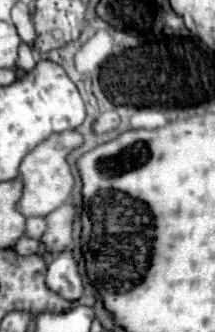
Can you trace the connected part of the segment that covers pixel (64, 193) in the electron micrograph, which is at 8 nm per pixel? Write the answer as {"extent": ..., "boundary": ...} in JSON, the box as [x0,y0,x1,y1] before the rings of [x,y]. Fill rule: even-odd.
{"extent":[20,130,84,216],"boundary":[[[72,130],[66,134],[52,134],[48,140],[38,144],[24,160],[20,166],[20,178],[24,182],[24,192],[22,192],[22,214],[26,216],[48,216],[52,210],[62,206],[72,194],[74,188],[74,176],[68,166],[68,154],[76,148],[80,148],[84,142],[82,134]]]}

